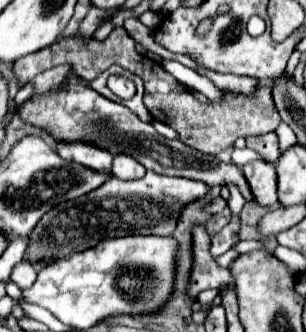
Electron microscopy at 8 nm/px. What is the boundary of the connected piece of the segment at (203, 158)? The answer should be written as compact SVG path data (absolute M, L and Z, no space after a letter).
M70 72L58 88L48 90L46 94L28 98L24 104L18 106L16 112L26 124L46 130L58 142L86 142L86 144L90 142L92 146L112 152L114 156L122 152L122 154L136 158L146 170L152 170L156 174L182 176L182 178L202 180L206 184L236 182L242 196L246 200L252 200L250 188L246 186L246 178L238 166L218 162L214 156L192 150L190 146L182 144L180 140L162 138L150 122L142 122L126 106L116 104L108 98L102 98L102 94L94 92L88 86L88 82L82 80L80 76L76 76L74 72Z

